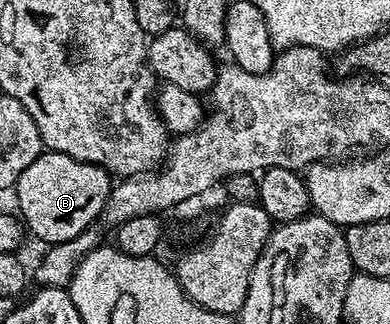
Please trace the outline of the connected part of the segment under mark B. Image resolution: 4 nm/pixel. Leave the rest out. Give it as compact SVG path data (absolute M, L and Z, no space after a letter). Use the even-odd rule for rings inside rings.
M46 149L40 157L36 157L36 161L32 161L32 165L28 165L28 169L24 169L24 173L20 173L16 184L17 214L25 230L43 239L43 244L72 241L72 237L99 222L111 186L112 176L103 167L76 161L64 153Z

